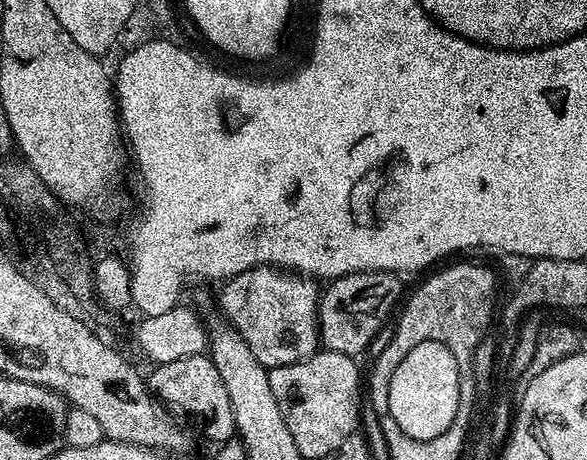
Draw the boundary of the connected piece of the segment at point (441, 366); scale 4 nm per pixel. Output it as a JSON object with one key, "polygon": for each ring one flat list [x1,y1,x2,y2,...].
{"polygon":[[435,340,412,346,408,354,404,354,404,362,396,366,386,397,388,410,392,418,396,418,396,426,400,426,408,438,431,440,444,434,444,430,452,426,460,402,460,374,452,350]]}

